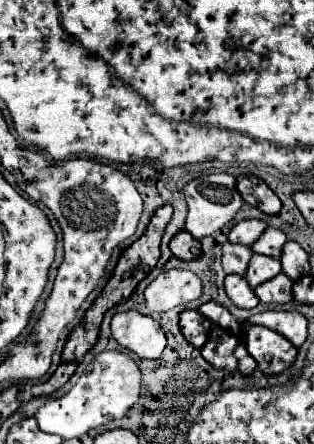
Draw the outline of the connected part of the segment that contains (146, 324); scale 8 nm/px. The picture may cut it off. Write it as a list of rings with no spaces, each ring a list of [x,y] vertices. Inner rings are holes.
[[[138,310],[114,314],[112,336],[120,346],[148,360],[160,358],[162,350],[166,348],[166,336],[160,328],[160,322],[152,316],[140,314]]]

